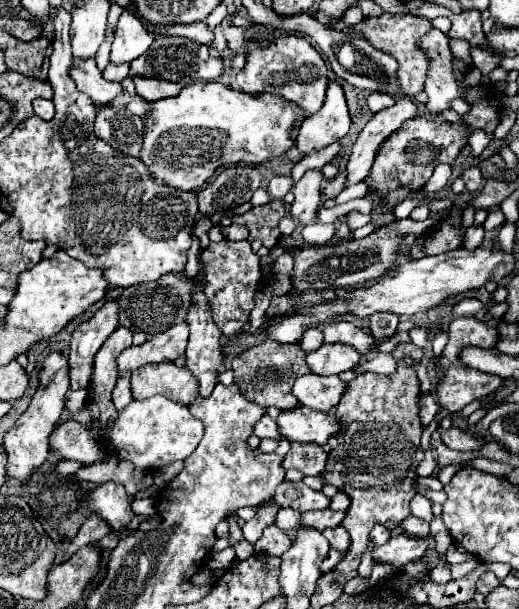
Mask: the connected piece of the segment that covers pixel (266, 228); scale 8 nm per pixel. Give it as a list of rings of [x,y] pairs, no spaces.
[[[274,199],[266,205],[254,207],[252,211],[244,213],[244,215],[234,215],[232,221],[236,225],[244,225],[250,229],[252,239],[258,239],[264,247],[272,249],[278,245],[280,241],[280,233],[278,233],[278,221],[286,215],[286,207],[282,201]]]

